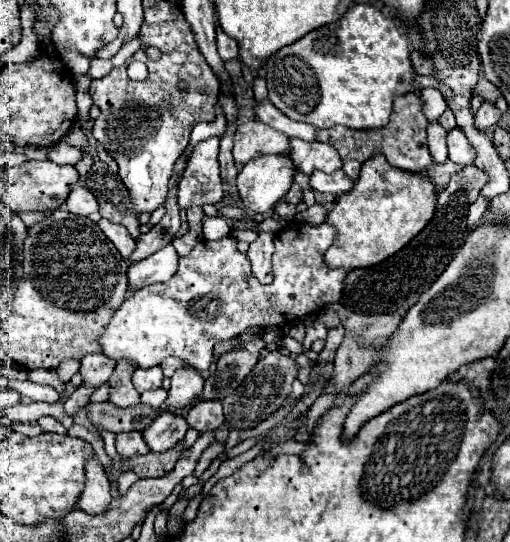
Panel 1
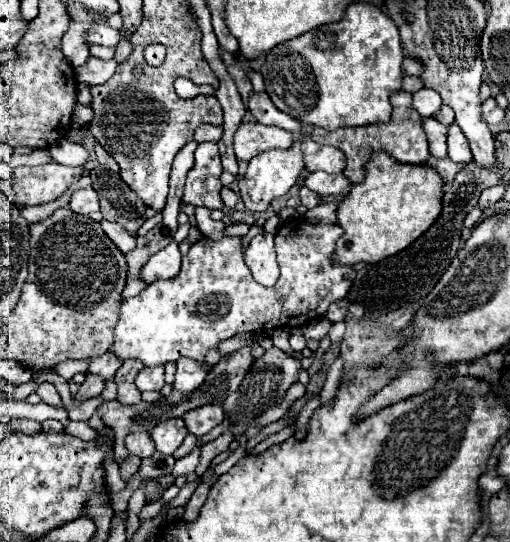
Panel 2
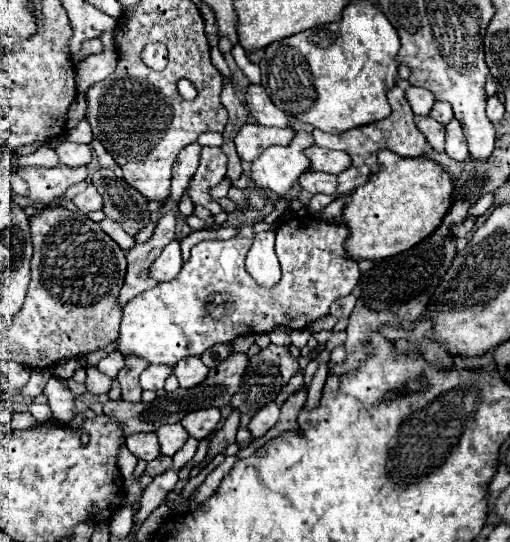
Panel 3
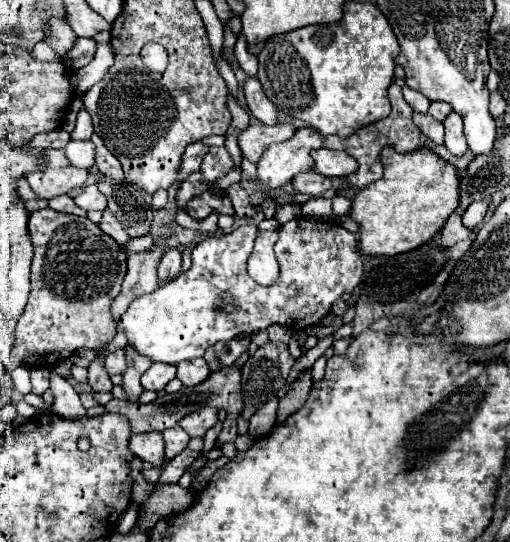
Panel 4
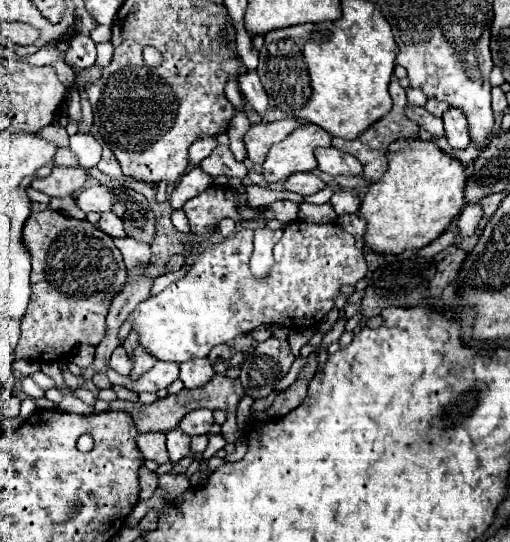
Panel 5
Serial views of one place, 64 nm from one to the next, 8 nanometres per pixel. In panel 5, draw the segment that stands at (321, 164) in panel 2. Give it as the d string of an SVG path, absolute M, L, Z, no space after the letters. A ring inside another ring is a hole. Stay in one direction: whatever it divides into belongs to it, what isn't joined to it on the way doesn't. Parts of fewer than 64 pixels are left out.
M316 148L314 156L318 160L318 170L330 176L358 176L362 172L362 166L354 156L336 148Z

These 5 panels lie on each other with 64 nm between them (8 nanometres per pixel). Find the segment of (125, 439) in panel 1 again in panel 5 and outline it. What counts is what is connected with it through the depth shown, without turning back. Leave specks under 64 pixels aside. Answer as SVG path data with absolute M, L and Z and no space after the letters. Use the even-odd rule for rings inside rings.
M138 434L136 446L146 460L154 460L158 464L168 462L166 452L166 436L164 434Z

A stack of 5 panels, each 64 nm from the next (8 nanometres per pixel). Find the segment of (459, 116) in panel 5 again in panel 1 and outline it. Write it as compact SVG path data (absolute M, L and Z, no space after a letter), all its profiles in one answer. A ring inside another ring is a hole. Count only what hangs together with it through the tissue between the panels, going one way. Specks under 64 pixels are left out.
M458 128L450 130L448 132L448 156L454 164L460 164L460 166L468 166L468 164L474 164L474 158L476 158L476 150L474 146L468 142L466 134L460 132Z

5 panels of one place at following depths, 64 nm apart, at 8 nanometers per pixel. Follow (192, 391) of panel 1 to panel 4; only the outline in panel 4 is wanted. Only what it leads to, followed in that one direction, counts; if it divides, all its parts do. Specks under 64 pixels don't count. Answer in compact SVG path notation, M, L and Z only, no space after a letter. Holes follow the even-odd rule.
M204 358L184 360L176 368L178 368L176 378L182 382L182 386L196 386L202 380L206 380L208 374L210 374L210 368L208 368L208 364L206 364Z

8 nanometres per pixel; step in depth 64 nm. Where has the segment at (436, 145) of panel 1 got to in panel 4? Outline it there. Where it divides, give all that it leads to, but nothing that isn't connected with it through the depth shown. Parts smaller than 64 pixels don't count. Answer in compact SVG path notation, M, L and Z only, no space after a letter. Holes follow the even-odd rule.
M414 112L414 124L420 128L420 132L424 136L428 136L434 144L442 144L444 142L444 126L442 122L434 120L430 114L418 114Z

